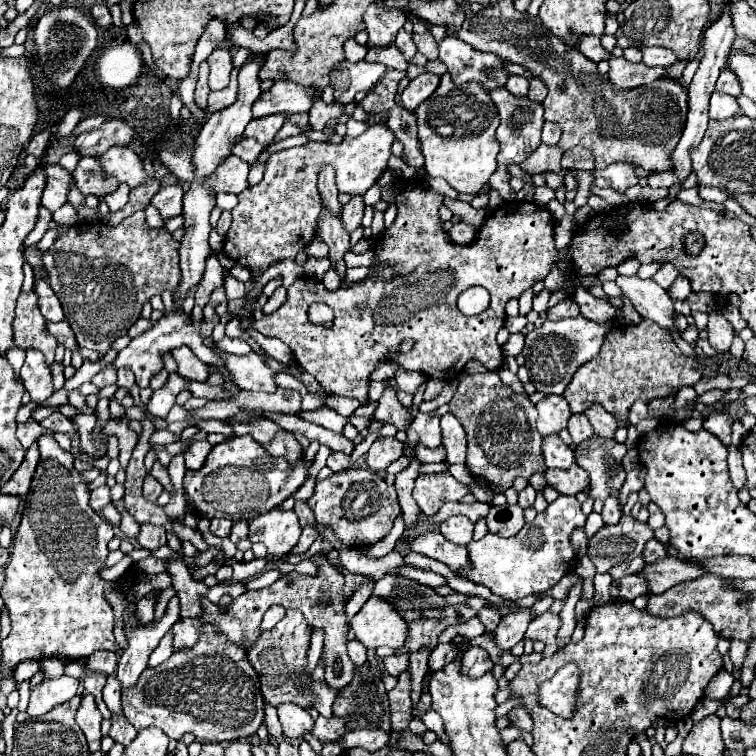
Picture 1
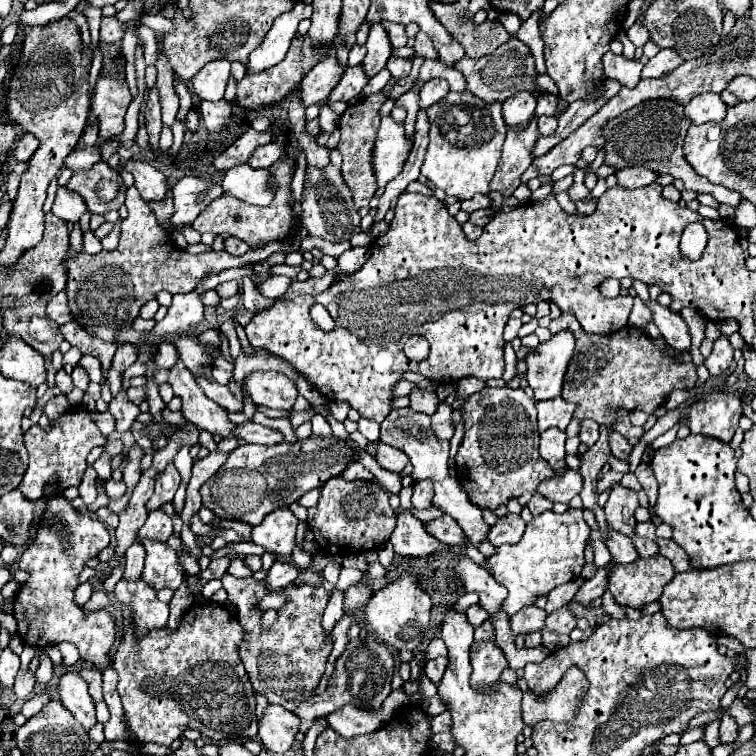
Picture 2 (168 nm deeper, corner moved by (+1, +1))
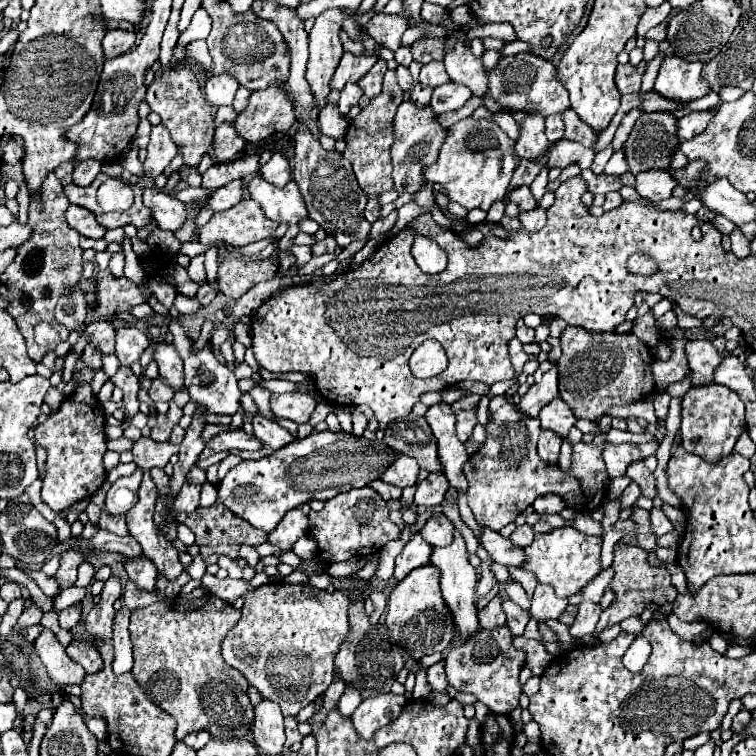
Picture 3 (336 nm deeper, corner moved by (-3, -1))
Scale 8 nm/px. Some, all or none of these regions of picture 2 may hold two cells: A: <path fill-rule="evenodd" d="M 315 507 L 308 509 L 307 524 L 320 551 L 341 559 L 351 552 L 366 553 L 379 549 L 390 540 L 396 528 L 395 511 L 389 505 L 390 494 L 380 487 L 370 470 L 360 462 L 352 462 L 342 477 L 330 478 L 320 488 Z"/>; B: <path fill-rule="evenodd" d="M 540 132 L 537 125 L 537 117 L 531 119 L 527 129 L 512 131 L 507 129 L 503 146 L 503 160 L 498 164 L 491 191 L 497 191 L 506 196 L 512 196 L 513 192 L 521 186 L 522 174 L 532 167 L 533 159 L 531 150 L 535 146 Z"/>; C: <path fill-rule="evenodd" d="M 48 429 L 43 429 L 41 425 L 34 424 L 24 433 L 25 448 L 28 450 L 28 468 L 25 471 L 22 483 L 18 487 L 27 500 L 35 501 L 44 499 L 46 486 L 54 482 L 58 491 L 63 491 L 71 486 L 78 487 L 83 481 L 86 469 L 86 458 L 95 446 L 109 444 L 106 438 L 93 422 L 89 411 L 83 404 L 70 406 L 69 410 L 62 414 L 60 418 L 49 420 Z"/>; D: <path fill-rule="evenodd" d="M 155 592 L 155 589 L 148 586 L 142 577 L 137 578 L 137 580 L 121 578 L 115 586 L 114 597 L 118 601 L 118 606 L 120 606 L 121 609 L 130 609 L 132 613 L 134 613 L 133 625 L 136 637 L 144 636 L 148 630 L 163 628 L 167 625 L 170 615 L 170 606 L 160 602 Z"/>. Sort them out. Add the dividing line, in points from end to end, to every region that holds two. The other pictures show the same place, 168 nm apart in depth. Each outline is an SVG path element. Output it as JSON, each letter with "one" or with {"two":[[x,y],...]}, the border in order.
{"A":{"two":[[342,478],[359,479],[375,481]]},"B":"one","C":"one","D":"one"}

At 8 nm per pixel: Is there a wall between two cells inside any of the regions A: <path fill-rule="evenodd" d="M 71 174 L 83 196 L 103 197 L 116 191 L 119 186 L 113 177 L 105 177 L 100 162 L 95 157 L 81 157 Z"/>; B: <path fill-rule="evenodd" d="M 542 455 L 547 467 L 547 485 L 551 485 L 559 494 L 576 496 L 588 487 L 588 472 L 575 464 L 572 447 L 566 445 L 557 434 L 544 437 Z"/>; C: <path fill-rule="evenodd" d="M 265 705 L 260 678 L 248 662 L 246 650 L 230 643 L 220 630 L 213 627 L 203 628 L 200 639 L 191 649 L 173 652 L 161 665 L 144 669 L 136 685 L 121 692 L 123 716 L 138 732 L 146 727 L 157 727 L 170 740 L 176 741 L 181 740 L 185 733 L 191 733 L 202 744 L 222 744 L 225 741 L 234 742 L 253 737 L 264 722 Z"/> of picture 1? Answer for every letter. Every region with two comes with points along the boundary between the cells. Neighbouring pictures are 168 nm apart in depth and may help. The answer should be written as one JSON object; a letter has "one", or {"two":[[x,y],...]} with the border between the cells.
{"A":"one","B":{"two":[[574,464],[568,468],[547,468]]},"C":"one"}

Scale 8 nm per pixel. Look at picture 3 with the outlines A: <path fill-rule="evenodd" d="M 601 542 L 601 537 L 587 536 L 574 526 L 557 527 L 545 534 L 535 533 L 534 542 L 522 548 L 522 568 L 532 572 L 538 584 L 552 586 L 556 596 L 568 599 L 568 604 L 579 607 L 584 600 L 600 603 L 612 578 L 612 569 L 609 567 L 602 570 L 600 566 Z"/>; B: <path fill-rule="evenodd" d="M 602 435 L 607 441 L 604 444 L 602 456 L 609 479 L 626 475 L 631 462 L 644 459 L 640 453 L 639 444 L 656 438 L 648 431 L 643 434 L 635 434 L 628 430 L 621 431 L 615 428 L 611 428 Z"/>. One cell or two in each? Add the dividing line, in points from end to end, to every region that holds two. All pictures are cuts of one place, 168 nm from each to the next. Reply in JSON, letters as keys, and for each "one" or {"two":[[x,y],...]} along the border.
{"A":{"two":[[601,571],[584,586],[568,599]]},"B":{"two":[[607,442],[629,442],[635,443],[638,446]]}}

